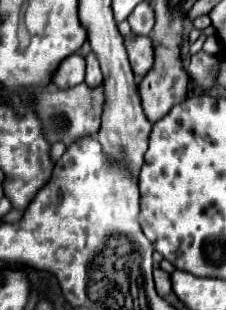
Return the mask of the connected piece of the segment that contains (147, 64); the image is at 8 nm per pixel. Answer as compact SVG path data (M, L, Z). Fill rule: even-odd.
M126 36L124 40L126 40L126 50L128 50L128 58L130 58L132 70L134 70L134 74L138 74L142 78L154 66L152 40L148 36L138 36L136 42L130 36Z

